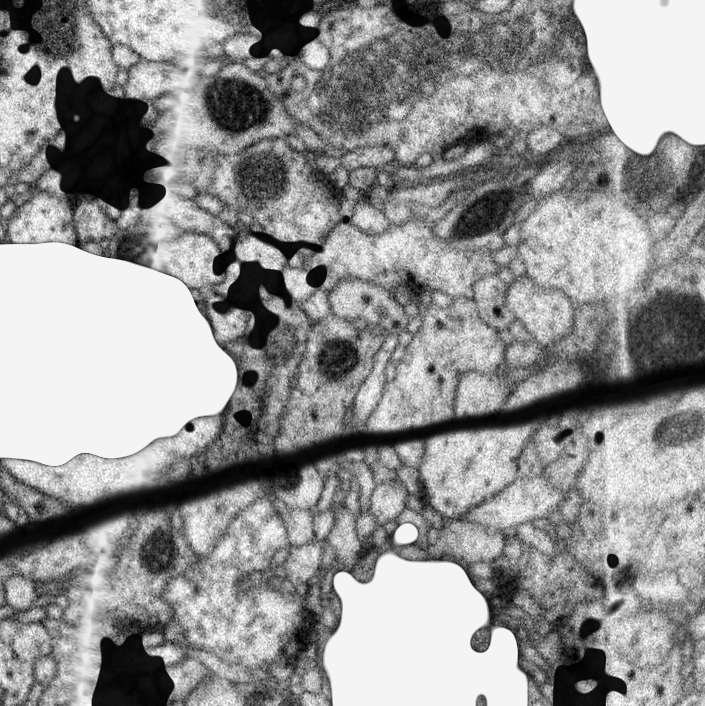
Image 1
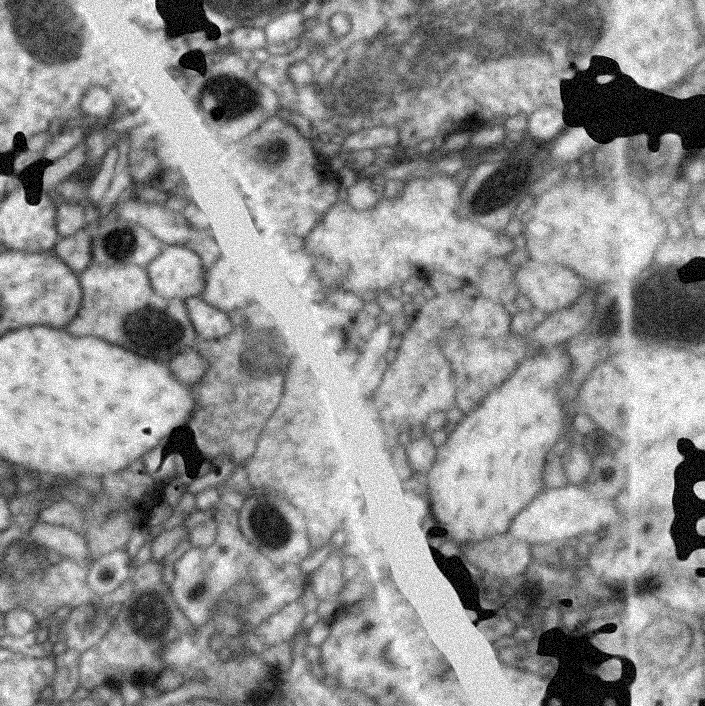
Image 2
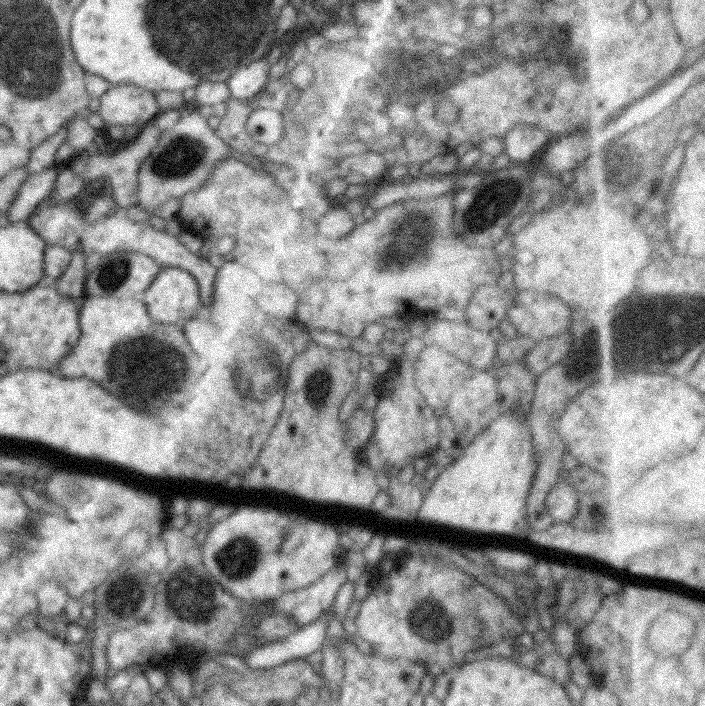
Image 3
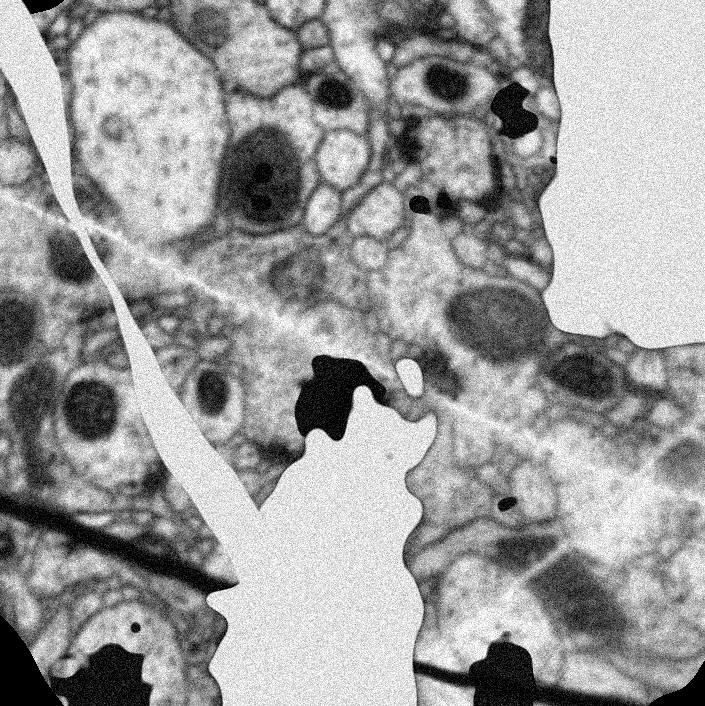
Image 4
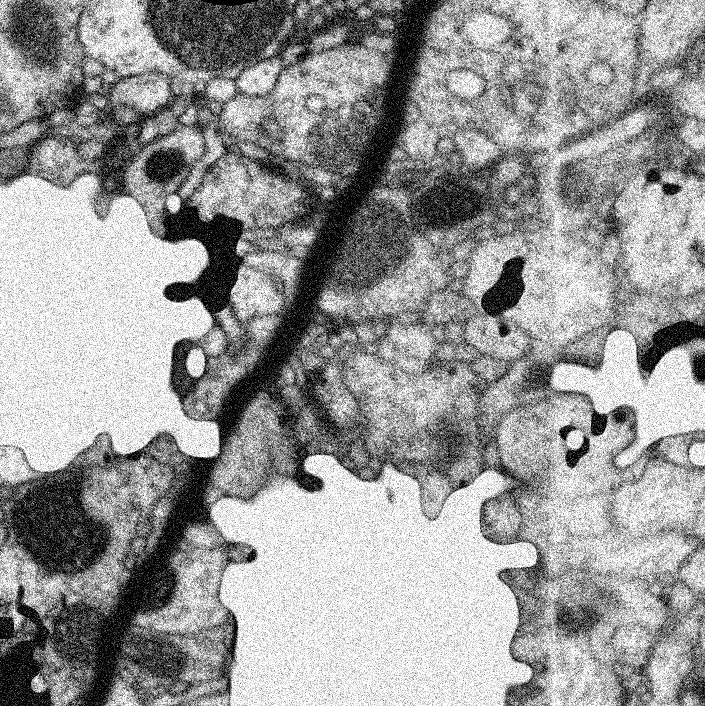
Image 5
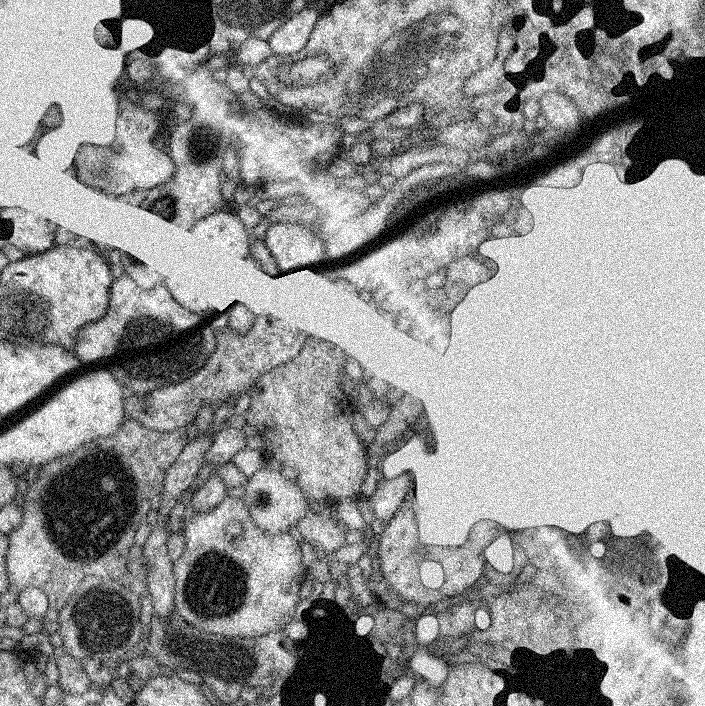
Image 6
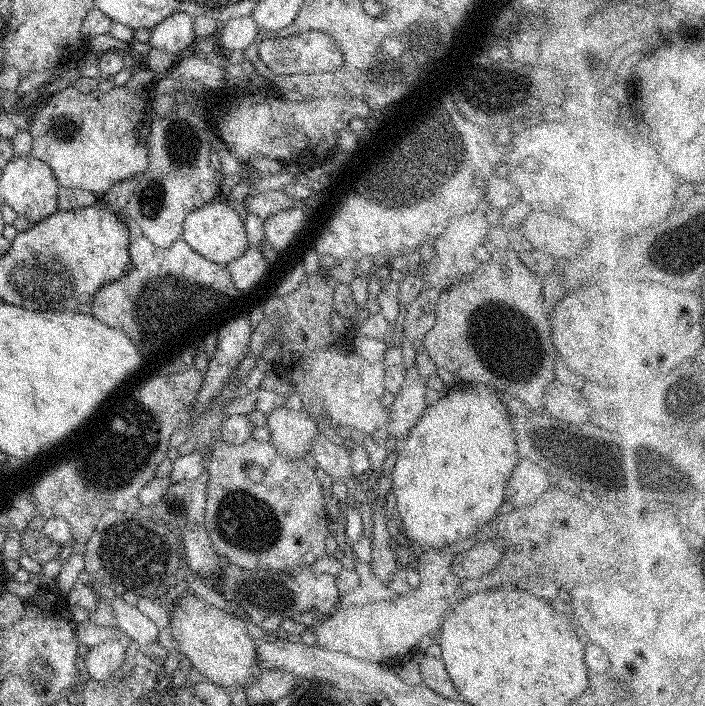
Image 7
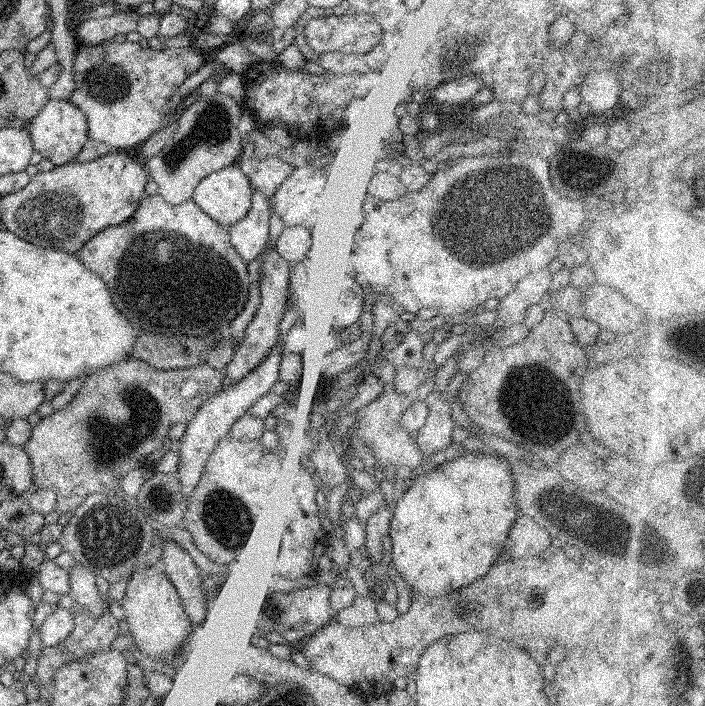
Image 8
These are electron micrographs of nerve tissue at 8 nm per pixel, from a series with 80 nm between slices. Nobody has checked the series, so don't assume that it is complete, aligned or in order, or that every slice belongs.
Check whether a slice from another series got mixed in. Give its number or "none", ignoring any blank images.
none

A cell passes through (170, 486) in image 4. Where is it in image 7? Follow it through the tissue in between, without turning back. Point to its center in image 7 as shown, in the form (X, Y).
(336, 461)

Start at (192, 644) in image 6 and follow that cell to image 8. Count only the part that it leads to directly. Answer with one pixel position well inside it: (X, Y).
(294, 614)

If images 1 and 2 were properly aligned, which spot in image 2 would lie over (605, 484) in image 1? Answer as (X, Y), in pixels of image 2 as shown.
(630, 505)

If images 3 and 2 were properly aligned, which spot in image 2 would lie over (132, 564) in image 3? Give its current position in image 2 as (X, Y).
(101, 588)

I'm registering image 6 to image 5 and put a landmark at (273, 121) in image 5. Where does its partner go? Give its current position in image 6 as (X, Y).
(301, 80)

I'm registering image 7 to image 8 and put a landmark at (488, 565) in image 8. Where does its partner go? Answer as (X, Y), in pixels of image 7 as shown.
(490, 514)

